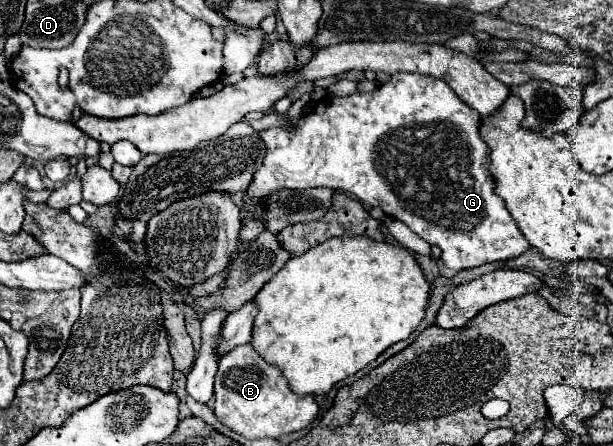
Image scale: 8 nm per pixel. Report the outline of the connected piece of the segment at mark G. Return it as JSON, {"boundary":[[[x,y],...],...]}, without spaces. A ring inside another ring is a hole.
{"boundary":[[[397,72],[387,84],[377,86],[367,94],[325,96],[325,100],[317,102],[293,130],[267,128],[259,132],[265,142],[265,158],[261,168],[253,174],[253,184],[249,184],[243,194],[251,206],[249,216],[241,220],[235,254],[243,252],[261,232],[265,232],[263,214],[267,210],[267,198],[273,192],[323,186],[351,192],[369,206],[381,206],[387,216],[405,222],[429,244],[437,244],[441,248],[441,260],[453,270],[469,270],[521,256],[529,248],[529,242],[517,230],[505,202],[493,192],[489,148],[479,136],[479,118],[481,116],[477,116],[449,84],[425,74]]]}

